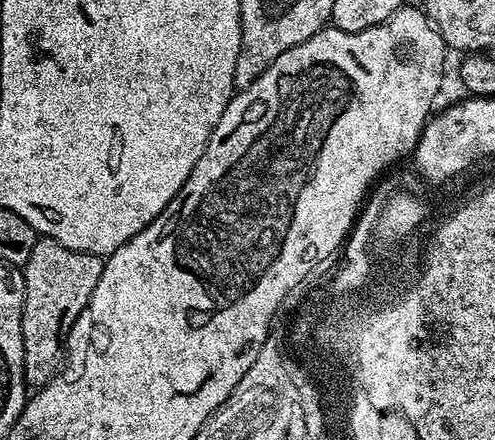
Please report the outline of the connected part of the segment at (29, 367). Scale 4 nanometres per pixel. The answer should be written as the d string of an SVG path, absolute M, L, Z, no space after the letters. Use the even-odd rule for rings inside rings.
M36 239L33 254L29 254L29 262L21 268L23 273L23 317L21 318L23 378L32 389L44 388L53 377L59 375L65 360L67 335L71 332L73 322L77 322L80 314L87 309L89 298L103 276L103 262L104 257L69 250L58 244L56 240Z

